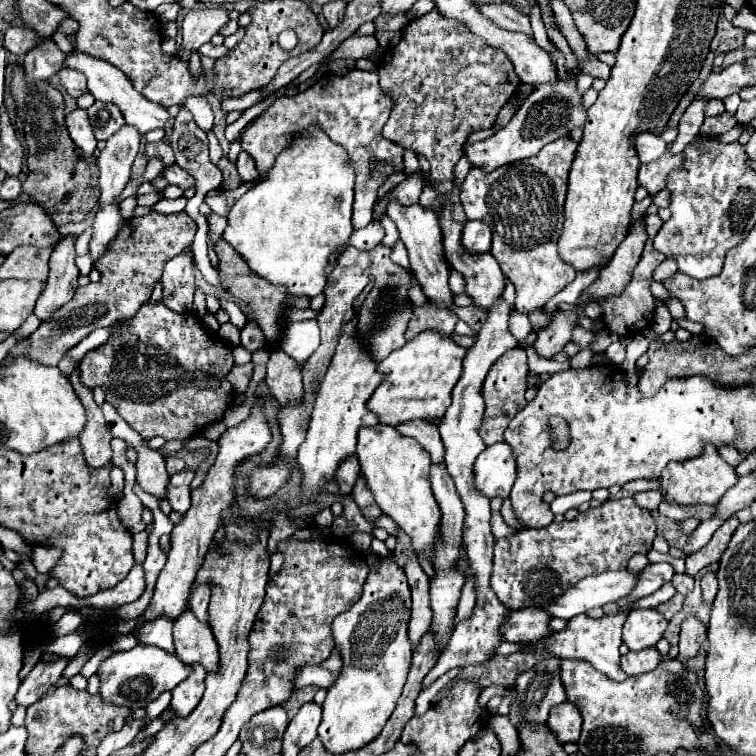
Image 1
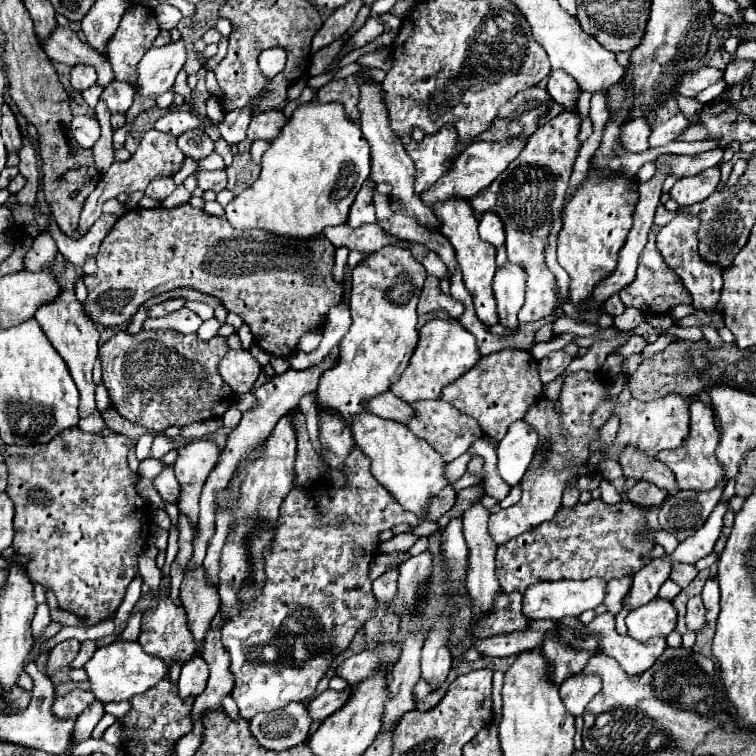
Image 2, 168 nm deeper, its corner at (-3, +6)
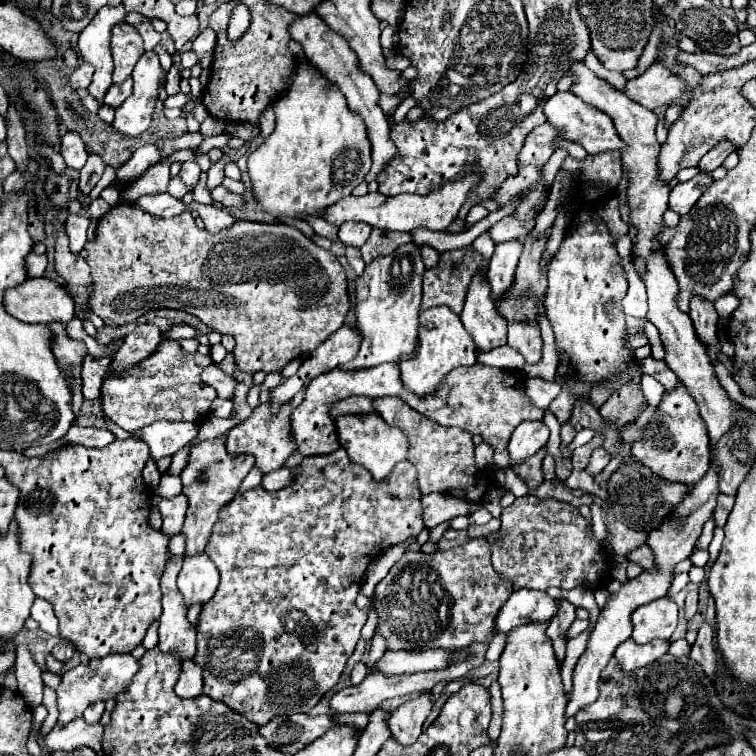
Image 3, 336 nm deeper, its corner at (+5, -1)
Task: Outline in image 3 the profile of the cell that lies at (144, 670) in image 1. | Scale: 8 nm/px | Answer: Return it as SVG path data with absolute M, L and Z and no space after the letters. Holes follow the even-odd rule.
M116 653L116 655L108 655L104 659L92 659L88 665L80 663L78 667L66 671L62 675L62 683L58 685L56 693L58 693L58 711L60 711L60 717L58 717L58 723L68 723L72 719L78 719L82 717L84 709L102 699L102 701L108 701L110 697L116 697L122 689L126 689L134 677L134 673L138 671L138 661L130 655L130 653Z

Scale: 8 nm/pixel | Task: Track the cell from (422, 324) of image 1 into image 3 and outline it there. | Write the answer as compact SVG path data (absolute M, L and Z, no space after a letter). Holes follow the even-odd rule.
M472 245L442 253L438 265L432 267L432 269L426 269L426 273L424 273L422 309L430 309L430 307L438 307L438 305L448 305L452 311L460 313L462 307L464 307L464 299L466 299L468 285L472 283L474 275L480 273L482 279L488 281L486 279L486 267L488 267L488 259L484 259Z

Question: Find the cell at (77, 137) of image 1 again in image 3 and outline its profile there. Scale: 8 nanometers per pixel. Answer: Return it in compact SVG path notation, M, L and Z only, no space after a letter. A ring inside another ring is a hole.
M68 131L68 133L62 137L62 149L60 149L60 153L62 153L66 165L68 165L70 169L76 169L76 171L80 171L80 169L84 167L86 157L88 157L86 145L82 143L80 135L78 135L78 133L72 133L72 131Z

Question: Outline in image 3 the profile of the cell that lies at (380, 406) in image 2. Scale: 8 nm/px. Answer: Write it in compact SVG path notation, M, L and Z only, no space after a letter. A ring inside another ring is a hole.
M346 397L330 407L330 417L338 417L344 413L374 413L370 397Z

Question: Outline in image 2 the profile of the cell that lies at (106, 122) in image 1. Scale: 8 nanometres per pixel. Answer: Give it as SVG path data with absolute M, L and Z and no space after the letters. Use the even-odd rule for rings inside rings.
M112 82L108 84L108 88L104 88L100 100L108 106L110 114L124 114L130 106L132 106L132 100L134 100L134 88L130 84L124 84L124 82Z

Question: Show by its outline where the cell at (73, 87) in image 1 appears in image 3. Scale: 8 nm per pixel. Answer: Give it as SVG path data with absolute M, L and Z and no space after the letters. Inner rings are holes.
M82 63L82 65L76 67L76 71L72 73L70 83L72 83L74 89L80 89L80 87L86 89L86 87L90 85L90 81L92 81L92 75L94 75L94 67L88 65L88 63Z

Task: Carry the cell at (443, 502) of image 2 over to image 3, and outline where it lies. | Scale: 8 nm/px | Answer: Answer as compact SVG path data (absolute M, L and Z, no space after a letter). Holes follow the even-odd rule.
M340 447L328 455L304 457L298 467L292 469L292 483L280 491L266 491L262 485L252 487L250 491L238 493L226 507L222 507L222 515L218 515L218 523L214 523L214 531L210 535L210 543L206 543L206 553L216 563L220 571L220 587L216 595L202 605L202 613L198 617L198 651L194 655L194 663L204 671L204 695L234 707L238 713L246 715L256 725L266 725L270 719L278 715L294 715L294 713L310 713L310 709L338 683L348 657L354 653L354 647L360 639L360 631L366 623L366 613L356 607L356 597L360 593L362 577L368 565L378 559L378 555L408 539L416 537L424 529L422 521L422 503L420 491L416 483L416 471L410 461L402 461L390 473L390 479L384 483L374 483L370 471L362 465L354 465L346 451Z

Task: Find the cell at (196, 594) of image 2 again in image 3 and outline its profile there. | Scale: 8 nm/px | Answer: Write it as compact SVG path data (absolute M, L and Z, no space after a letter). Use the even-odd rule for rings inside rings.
M206 553L194 555L194 559L184 557L182 571L178 573L178 589L184 595L186 605L206 603L208 599L212 599L218 589L218 583L218 569Z

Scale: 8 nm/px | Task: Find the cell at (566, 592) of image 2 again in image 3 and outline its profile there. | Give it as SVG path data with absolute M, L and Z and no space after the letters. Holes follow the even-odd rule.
M518 589L510 595L504 607L500 607L494 623L498 631L506 633L524 623L550 621L556 611L558 611L556 599L552 599L546 591Z

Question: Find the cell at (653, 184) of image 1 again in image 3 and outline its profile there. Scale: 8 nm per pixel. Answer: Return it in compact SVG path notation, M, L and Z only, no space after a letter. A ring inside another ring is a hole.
M726 141L718 143L716 147L710 149L710 153L708 153L706 157L702 157L698 169L706 169L706 171L714 171L714 169L718 169L718 167L724 163L724 159L726 159L732 151L736 151L736 147L734 147L732 143L726 143Z

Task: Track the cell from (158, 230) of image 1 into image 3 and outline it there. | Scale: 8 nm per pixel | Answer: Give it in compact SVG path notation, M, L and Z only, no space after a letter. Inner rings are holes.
M120 201L118 205L114 205L106 215L100 217L98 221L98 229L96 229L96 237L94 241L86 243L86 261L92 269L92 279L94 279L94 295L90 297L90 307L92 311L102 317L106 321L106 325L126 325L126 323L134 323L138 317L142 317L146 311L152 309L180 309L186 311L194 317L198 317L202 323L206 323L212 331L218 331L220 335L232 335L236 339L236 347L234 347L234 359L240 371L254 375L256 371L264 371L264 373L280 373L282 367L292 361L298 359L302 353L312 353L320 341L324 341L330 333L334 333L338 327L342 327L348 311L350 311L350 297L348 297L348 279L346 273L342 269L342 265L338 263L338 259L326 251L316 247L302 231L298 231L296 227L284 225L284 223L252 223L252 221L236 221L234 227L222 229L218 233L206 233L204 229L198 229L194 223L194 217L186 211L182 215L164 219L164 217L154 217L146 211L142 211L136 203L124 203Z

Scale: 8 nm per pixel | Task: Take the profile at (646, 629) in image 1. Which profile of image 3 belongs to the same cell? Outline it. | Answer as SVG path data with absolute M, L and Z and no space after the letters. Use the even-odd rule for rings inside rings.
M670 597L650 601L632 613L632 623L632 639L636 643L670 639L678 625L678 605Z

